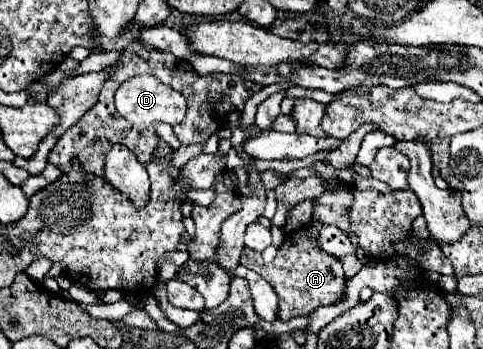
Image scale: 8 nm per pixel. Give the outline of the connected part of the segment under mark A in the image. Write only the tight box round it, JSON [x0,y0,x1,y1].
[240,219,344,321]

